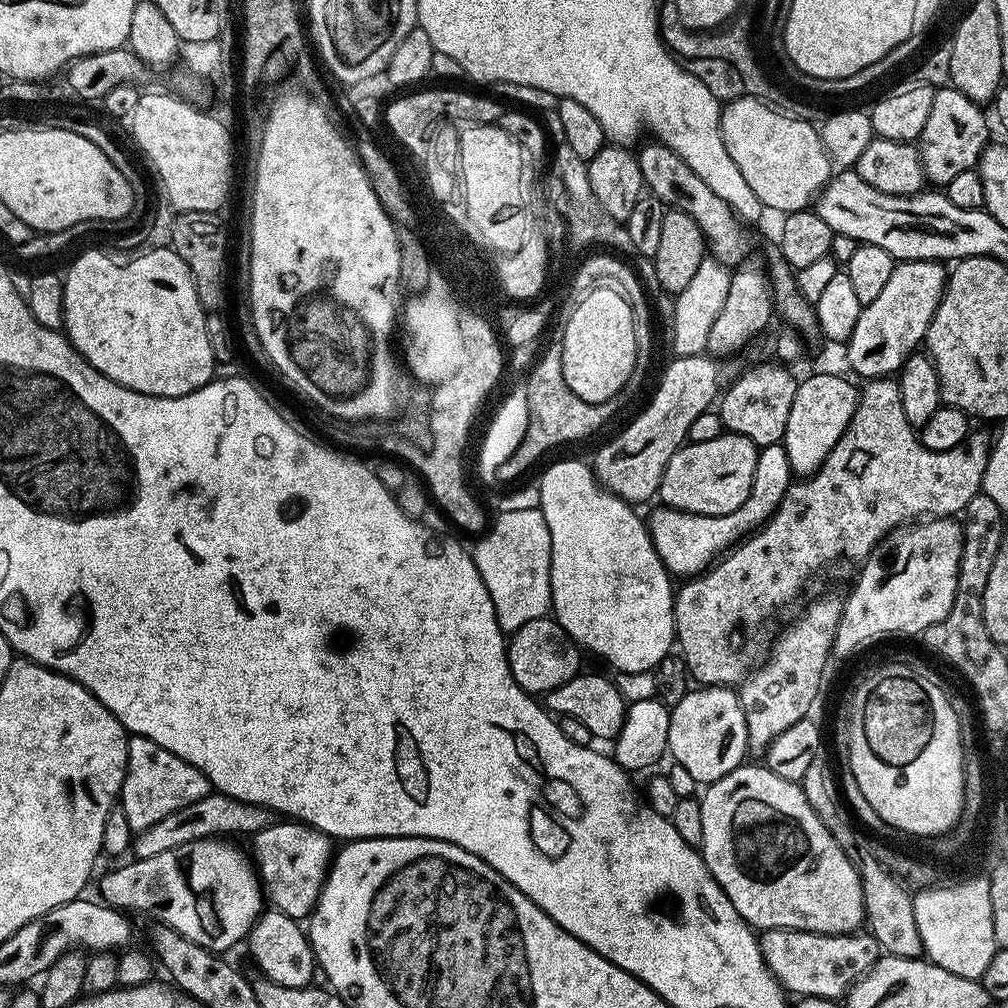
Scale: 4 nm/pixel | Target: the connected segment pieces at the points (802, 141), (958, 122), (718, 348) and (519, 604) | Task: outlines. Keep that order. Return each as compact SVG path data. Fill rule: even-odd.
M745 94L736 100L727 101L721 107L720 133L722 142L726 142L726 154L734 158L734 166L738 166L738 170L750 185L750 190L758 194L765 209L773 208L774 211L780 212L779 214L805 211L834 175L834 165L827 150L824 149L815 123L795 120L793 116L786 115L754 96Z
M951 86L937 87L934 94L934 106L930 106L930 114L926 118L926 126L922 126L922 134L918 141L920 165L924 171L924 179L932 186L947 186L952 179L963 172L973 171L977 167L980 155L990 143L988 137L988 120L984 117L985 109L974 103L966 94L962 94Z
M749 258L743 264L735 265L726 303L722 305L718 318L714 318L714 330L710 330L707 351L716 358L732 356L742 351L771 320L774 320L772 283L768 281L765 261Z
M539 508L530 510L510 510L500 512L497 520L491 521L490 527L479 537L474 547L474 559L478 566L478 574L482 574L482 582L486 582L486 590L490 594L490 602L494 602L496 617L500 629L506 634L517 632L526 622L545 619L552 606L552 587L550 586L550 530L546 526L546 518Z

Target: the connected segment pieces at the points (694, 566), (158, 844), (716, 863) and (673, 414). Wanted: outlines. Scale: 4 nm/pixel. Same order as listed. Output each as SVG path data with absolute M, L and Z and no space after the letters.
M783 443L763 445L759 454L758 466L754 470L754 486L746 502L738 506L738 510L721 516L707 516L656 506L652 517L647 517L648 533L654 542L654 550L673 577L699 576L701 572L711 568L728 549L740 543L745 536L751 536L776 512L786 490L794 482L790 458L786 458Z
M212 790L207 796L198 798L198 802L190 802L190 806L182 806L182 810L166 814L162 822L154 822L154 826L139 833L134 840L134 856L137 860L154 858L154 854L163 854L165 850L174 850L174 846L186 846L186 842L195 840L240 838L236 836L251 838L277 823L277 820L277 813L270 808L242 802L238 798L230 798L226 794Z
M745 762L730 774L726 774L718 782L707 785L703 789L704 796L699 797L702 806L702 842L699 851L704 857L704 865L710 870L710 874L722 886L726 898L734 902L734 910L742 914L746 923L752 925L756 930L767 930L770 928L790 928L794 932L814 932L822 936L846 936L861 927L865 923L864 919L864 899L862 898L862 882L860 875L856 873L856 866L853 860L847 856L838 846L838 842L822 826L822 818L814 814L814 806L806 802L806 794L803 787L795 780L778 778L778 774L772 773L767 766Z
M708 354L698 356L676 356L668 364L668 369L664 372L664 377L660 380L660 385L656 388L656 393L652 396L652 401L617 434L613 440L608 440L596 452L596 464L594 471L597 480L603 488L613 492L615 496L620 496L633 506L640 506L643 500L648 500L657 495L662 482L662 474L666 470L666 462L674 458L674 454L679 448L683 448L688 440L690 422L698 418L698 414L709 411L717 403L722 392L720 379L724 372L720 369L721 361Z

